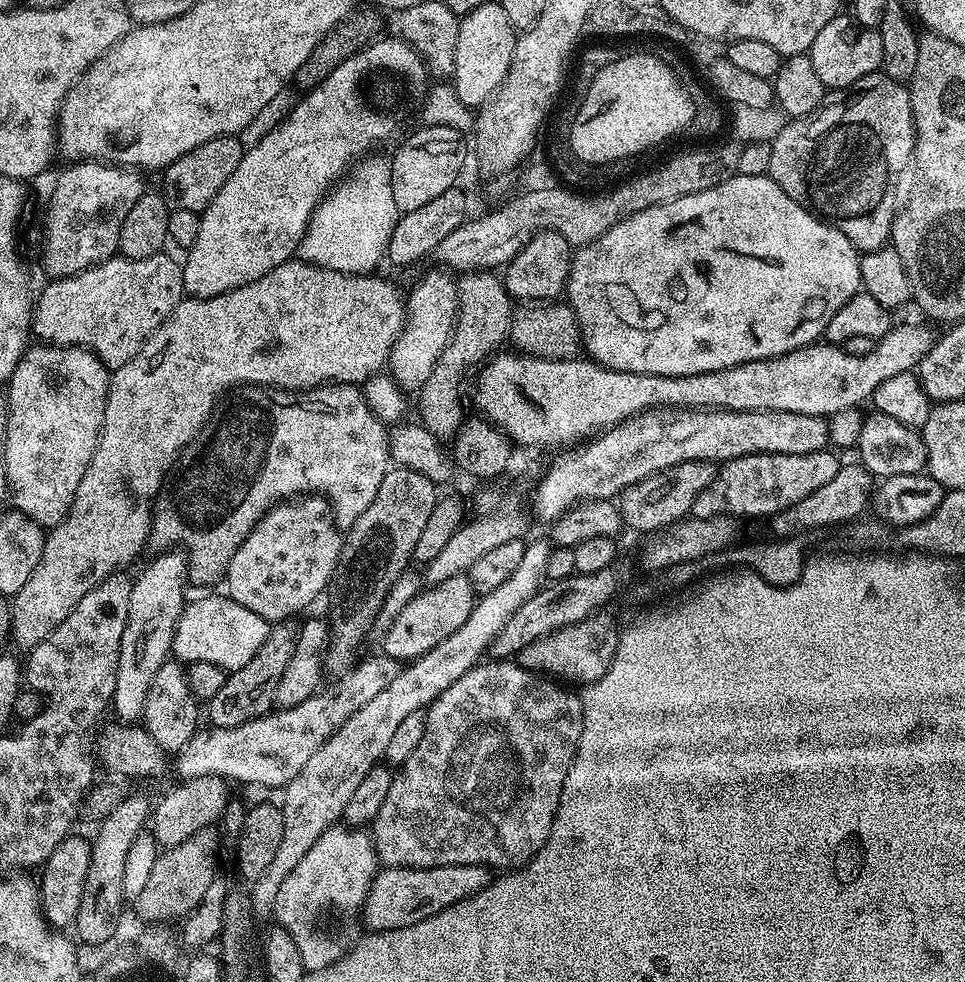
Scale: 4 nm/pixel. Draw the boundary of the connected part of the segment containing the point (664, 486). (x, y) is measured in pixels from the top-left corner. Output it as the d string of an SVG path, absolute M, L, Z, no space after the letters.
M691 460L682 462L678 466L670 466L666 471L653 476L647 476L620 493L618 507L620 516L625 525L636 532L648 532L655 534L662 528L668 528L685 519L691 513L694 506L694 498L710 486L710 482L716 477L717 465L710 460Z

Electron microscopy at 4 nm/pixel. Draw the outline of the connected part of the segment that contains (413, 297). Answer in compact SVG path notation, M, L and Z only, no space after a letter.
M447 271L430 272L412 288L404 305L404 328L388 354L387 371L405 394L419 393L452 337L456 318L456 280Z

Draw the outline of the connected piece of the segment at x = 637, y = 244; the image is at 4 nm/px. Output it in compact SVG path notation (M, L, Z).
M732 174L701 192L686 194L682 198L674 198L674 202L650 206L646 210L638 210L610 226L606 234L602 234L592 243L577 247L575 252L568 269L566 303L576 315L583 351L601 368L609 368L615 372L637 372L643 376L706 374L714 370L726 370L742 362L774 358L817 343L823 337L830 318L834 318L834 314L842 310L844 303L862 288L860 256L855 246L837 228L798 206L798 202L791 200L782 190L782 186L775 184L767 174Z

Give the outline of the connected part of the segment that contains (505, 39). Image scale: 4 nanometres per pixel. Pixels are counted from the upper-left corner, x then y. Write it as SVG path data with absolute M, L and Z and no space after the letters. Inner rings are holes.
M486 2L460 16L458 46L454 50L454 70L450 80L458 98L462 98L468 108L479 109L500 88L509 70L517 35L517 29L513 28L510 18L506 18L506 10L502 10L498 2Z

